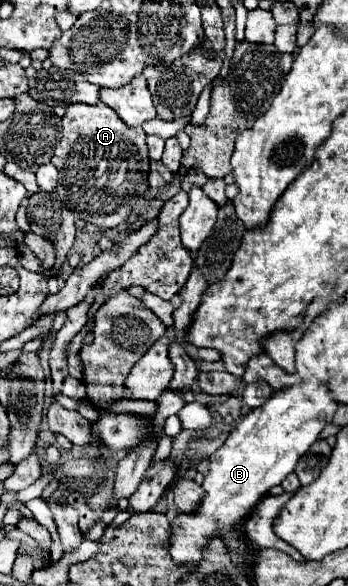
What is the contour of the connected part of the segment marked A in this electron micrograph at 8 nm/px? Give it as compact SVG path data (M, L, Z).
M69 104L63 116L63 140L57 144L51 162L59 170L57 196L75 214L75 218L101 228L115 228L129 222L131 216L143 210L147 178L149 178L149 156L147 156L147 134L143 128L129 128L107 104Z

